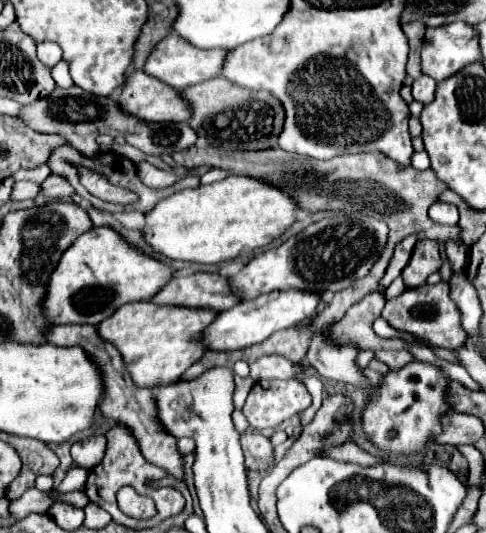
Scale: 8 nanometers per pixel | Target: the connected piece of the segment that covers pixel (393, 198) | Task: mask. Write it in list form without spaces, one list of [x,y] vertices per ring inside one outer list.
[[[188,148],[184,152],[172,154],[174,162],[186,168],[194,168],[200,164],[224,168],[230,174],[236,176],[252,176],[258,180],[268,180],[272,184],[282,186],[298,204],[302,210],[318,212],[318,210],[342,210],[342,212],[354,212],[360,210],[368,216],[376,216],[378,220],[384,220],[390,226],[390,240],[388,248],[384,248],[380,260],[372,266],[372,272],[352,284],[346,290],[340,290],[334,294],[332,302],[326,306],[324,312],[320,312],[312,324],[312,328],[322,330],[324,326],[330,326],[332,322],[338,322],[346,310],[360,302],[366,294],[374,292],[380,284],[380,278],[386,272],[386,266],[392,258],[394,246],[404,240],[410,234],[424,232],[426,238],[438,240],[440,244],[446,244],[450,240],[462,242],[460,238],[460,228],[456,226],[440,226],[428,218],[428,208],[438,200],[438,196],[448,188],[444,182],[436,178],[434,172],[430,170],[398,170],[394,160],[388,160],[388,156],[380,152],[362,152],[362,154],[352,154],[352,156],[336,156],[332,160],[316,160],[308,156],[296,156],[288,152],[280,152],[280,148],[264,150],[264,152],[228,152],[220,148]]]

